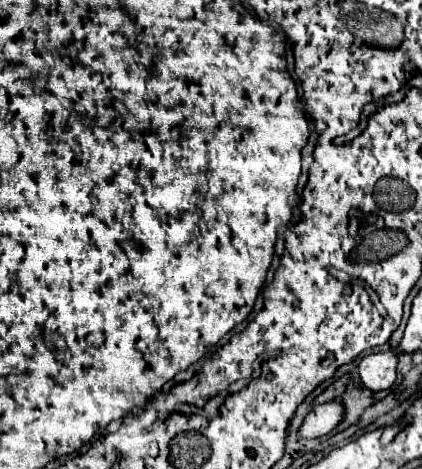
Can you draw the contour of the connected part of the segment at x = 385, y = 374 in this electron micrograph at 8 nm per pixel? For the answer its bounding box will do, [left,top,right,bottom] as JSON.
[358,352,396,390]

